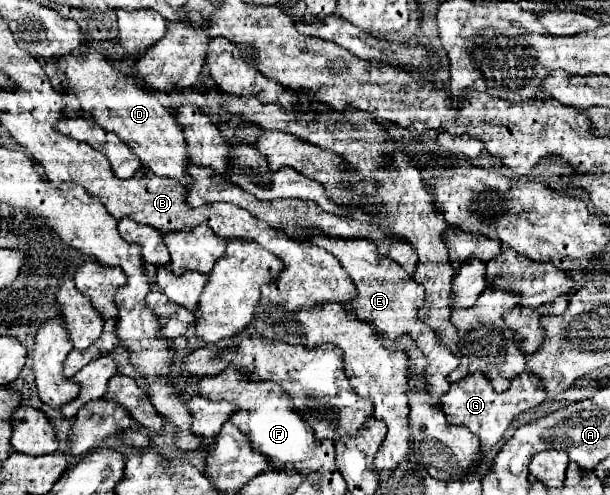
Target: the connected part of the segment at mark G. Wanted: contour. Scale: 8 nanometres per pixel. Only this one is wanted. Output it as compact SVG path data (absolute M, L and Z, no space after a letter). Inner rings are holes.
M482 372L464 376L460 382L454 382L450 386L450 390L442 396L448 424L466 426L466 428L470 428L470 432L474 432L480 438L480 456L478 456L480 462L484 462L488 452L502 440L502 434L510 428L512 420L520 412L538 406L542 400L544 400L542 392L540 392L540 388L536 388L536 380L532 380L532 376L528 376L528 372L522 372L518 378L514 378L512 386L504 392L504 396L494 394L494 388L490 386L490 382L484 378Z

